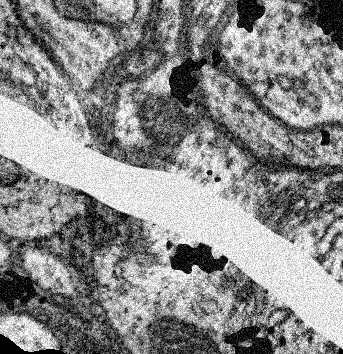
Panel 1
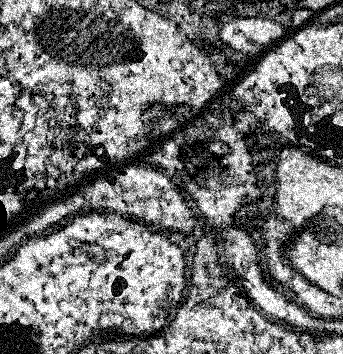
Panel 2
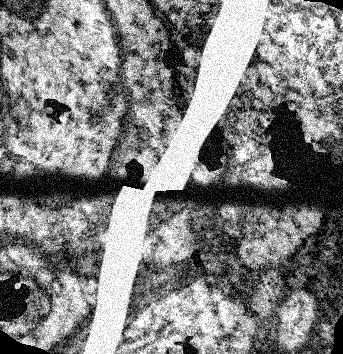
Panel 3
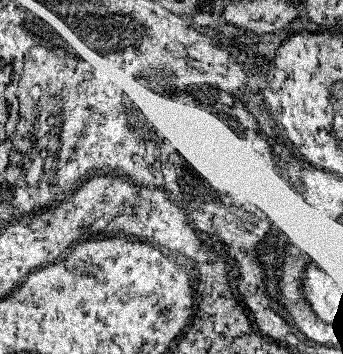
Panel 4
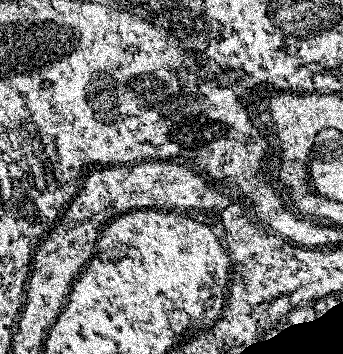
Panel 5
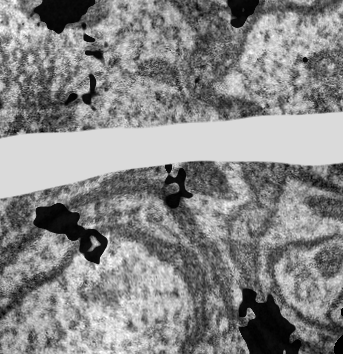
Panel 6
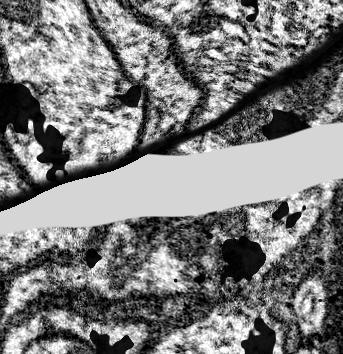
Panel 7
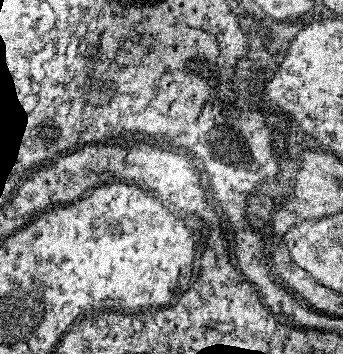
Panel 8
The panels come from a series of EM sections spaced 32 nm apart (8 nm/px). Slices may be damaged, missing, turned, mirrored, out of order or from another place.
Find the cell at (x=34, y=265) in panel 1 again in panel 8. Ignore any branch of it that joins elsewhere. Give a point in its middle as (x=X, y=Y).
(x=284, y=1)

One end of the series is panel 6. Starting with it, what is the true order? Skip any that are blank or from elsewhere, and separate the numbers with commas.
6, 8, 1, 2, 5, 4, 7, 3

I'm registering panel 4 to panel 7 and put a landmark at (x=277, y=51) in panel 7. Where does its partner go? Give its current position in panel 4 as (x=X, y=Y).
(x=17, y=107)

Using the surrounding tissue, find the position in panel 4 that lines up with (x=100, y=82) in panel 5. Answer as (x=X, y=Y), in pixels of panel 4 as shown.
(x=151, y=81)

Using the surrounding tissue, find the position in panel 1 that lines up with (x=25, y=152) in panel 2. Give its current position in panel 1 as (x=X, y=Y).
(x=318, y=238)

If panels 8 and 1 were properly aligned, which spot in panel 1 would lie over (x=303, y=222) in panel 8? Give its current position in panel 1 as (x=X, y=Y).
(x=116, y=32)

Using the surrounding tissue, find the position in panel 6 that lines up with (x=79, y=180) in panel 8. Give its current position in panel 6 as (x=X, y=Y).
(x=56, y=248)

